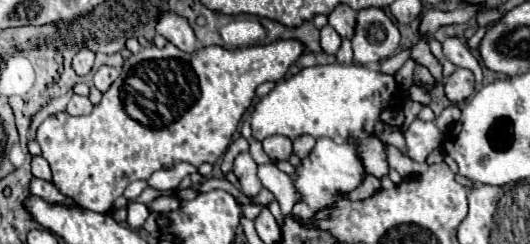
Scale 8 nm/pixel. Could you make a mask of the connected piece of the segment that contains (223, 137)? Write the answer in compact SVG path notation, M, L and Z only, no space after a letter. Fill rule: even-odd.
M274 41L270 45L254 45L242 49L224 49L218 45L202 47L194 53L184 53L176 45L168 43L164 49L142 47L128 59L128 65L120 71L120 77L102 95L102 101L90 115L72 117L66 111L50 115L36 133L42 147L42 157L50 163L52 181L56 189L74 199L80 207L90 211L108 213L116 197L136 179L148 179L162 167L186 161L194 167L202 163L216 163L238 129L242 113L252 105L254 91L264 81L280 81L288 67L302 55L302 43Z

